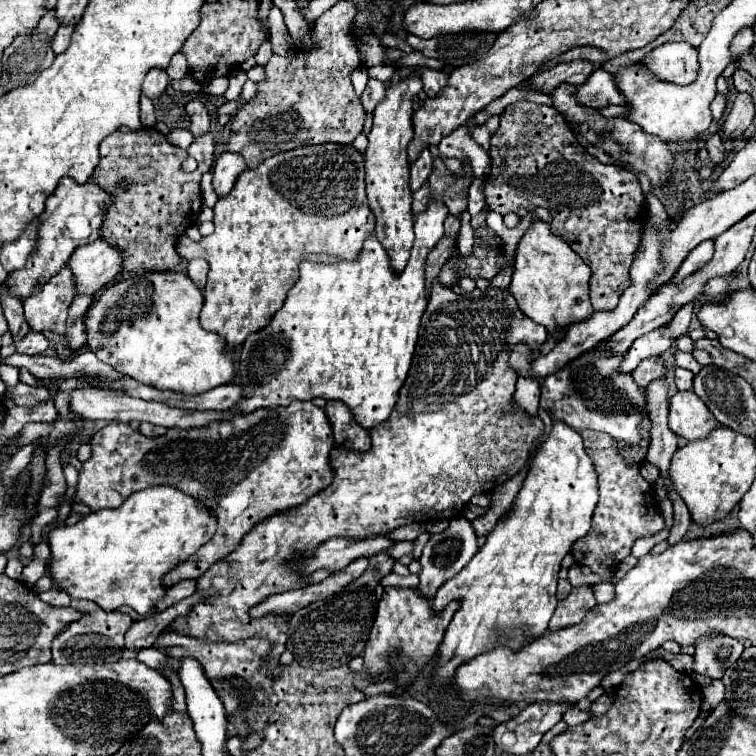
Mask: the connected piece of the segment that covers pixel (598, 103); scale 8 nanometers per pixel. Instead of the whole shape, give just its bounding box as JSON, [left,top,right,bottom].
[576,69,624,109]

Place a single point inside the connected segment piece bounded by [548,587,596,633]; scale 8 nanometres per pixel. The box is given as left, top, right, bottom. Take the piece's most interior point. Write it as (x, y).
(573, 608)

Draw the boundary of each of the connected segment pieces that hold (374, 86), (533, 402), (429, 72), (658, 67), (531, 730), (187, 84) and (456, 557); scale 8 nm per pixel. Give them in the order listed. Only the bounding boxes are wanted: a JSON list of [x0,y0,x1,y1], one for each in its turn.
[[360,79,384,115],[512,377,540,417],[420,69,448,93],[644,41,700,85],[494,703,572,755],[170,75,200,91],[416,517,478,599]]

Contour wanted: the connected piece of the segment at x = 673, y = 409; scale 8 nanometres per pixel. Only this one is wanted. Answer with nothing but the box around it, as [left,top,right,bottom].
[670,391,718,441]

